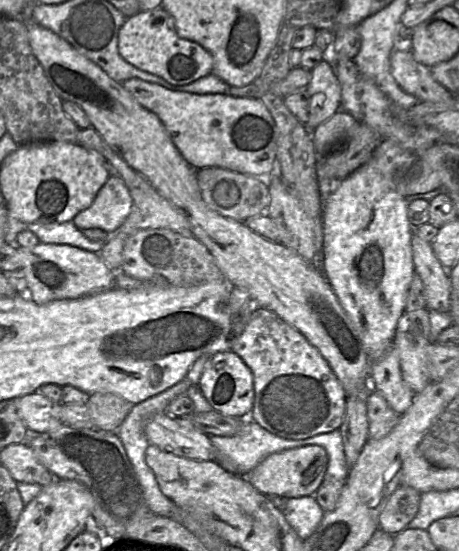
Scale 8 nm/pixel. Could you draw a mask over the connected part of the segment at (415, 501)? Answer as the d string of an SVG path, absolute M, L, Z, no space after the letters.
M400 485L380 513L379 529L392 535L407 529L407 525L419 510L420 500L419 491L407 485Z

